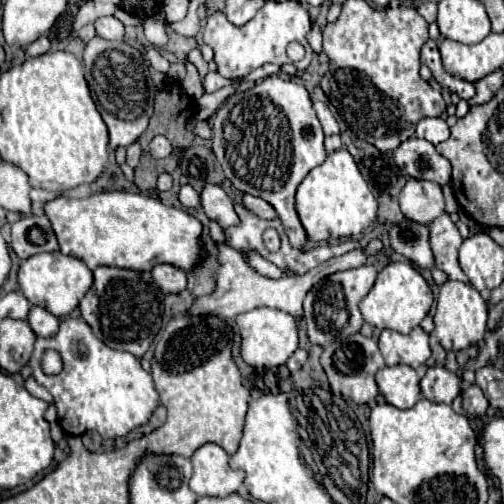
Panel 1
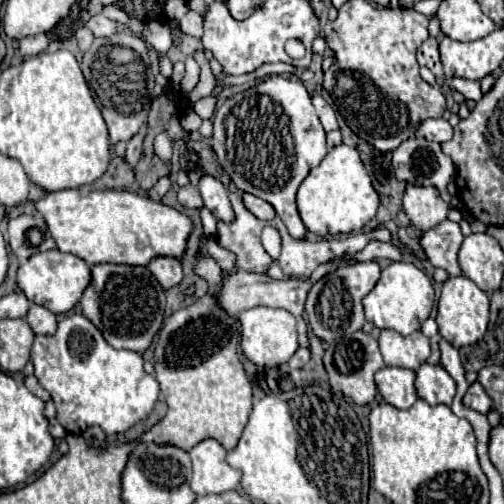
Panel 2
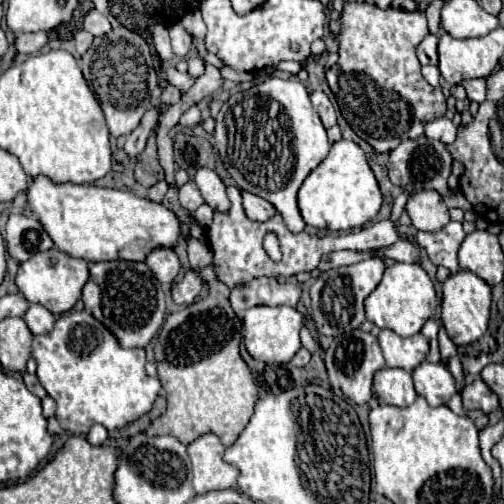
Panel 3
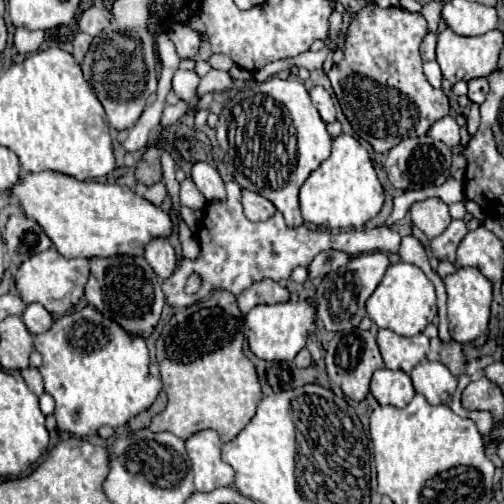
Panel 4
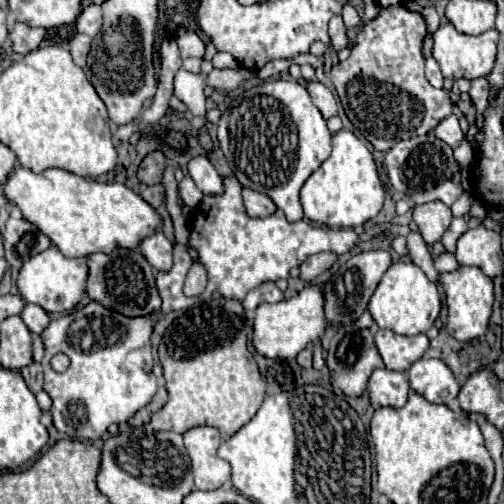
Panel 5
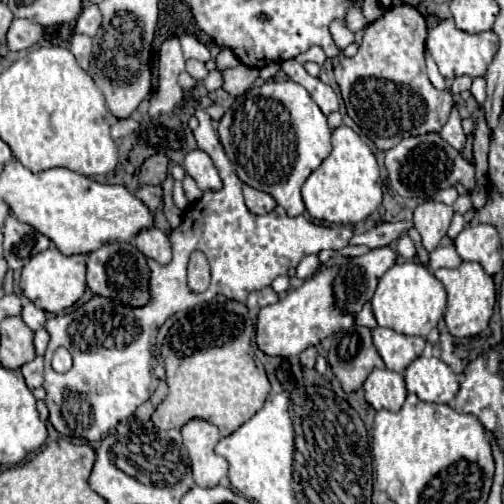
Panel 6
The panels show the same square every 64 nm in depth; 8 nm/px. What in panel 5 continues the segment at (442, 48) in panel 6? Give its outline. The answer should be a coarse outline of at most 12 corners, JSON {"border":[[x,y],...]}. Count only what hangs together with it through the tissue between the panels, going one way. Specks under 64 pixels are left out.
{"border":[[498,32],[432,34],[444,78],[480,78],[492,70]]}

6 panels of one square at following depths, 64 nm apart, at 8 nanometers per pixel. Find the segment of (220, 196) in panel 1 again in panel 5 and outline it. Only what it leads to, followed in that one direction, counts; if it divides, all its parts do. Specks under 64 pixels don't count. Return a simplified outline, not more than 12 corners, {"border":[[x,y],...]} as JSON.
{"border":[[206,156],[188,162],[188,174],[204,194],[224,192],[222,176]]}

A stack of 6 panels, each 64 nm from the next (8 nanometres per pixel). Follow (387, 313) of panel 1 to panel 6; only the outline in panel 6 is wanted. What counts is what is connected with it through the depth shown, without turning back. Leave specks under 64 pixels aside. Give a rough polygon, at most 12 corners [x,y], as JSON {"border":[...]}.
{"border":[[418,262],[378,282],[378,326],[426,338],[444,318],[446,288]]}

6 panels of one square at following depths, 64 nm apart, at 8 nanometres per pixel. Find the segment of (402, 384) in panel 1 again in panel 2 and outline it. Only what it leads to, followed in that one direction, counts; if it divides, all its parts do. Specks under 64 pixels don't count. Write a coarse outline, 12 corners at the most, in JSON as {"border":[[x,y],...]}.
{"border":[[406,368],[376,372],[384,402],[410,408],[418,400],[414,378]]}

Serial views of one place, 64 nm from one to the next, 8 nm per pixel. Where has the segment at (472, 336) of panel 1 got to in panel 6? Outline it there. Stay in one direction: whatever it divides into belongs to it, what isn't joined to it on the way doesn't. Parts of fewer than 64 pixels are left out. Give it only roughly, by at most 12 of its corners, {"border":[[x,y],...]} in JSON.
{"border":[[478,262],[438,268],[448,332],[480,334],[496,304],[492,276]]}

